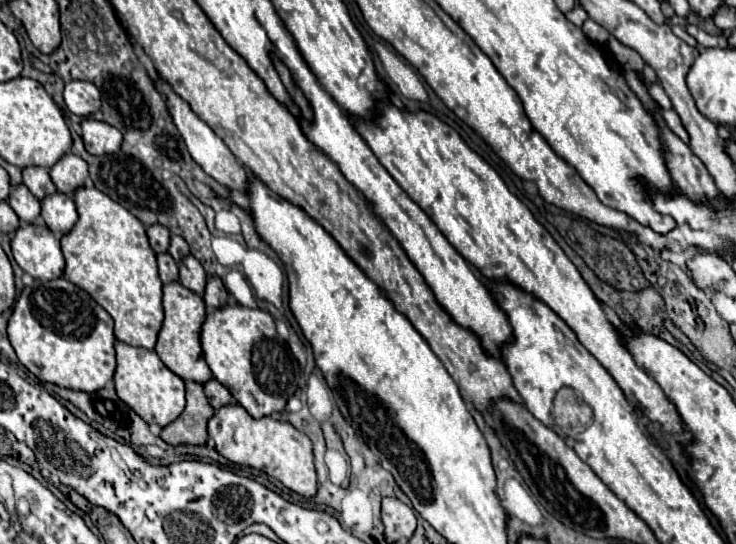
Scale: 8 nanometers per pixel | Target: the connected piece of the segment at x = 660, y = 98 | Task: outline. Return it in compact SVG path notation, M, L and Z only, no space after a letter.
M654 82L648 88L650 96L658 103L662 108L672 108L670 104L670 98L662 88L659 82Z

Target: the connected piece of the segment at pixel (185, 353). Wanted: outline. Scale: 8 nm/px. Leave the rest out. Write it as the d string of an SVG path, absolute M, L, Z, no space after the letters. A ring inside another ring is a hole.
M170 282L164 284L162 288L162 306L164 306L164 322L158 332L158 342L156 342L156 354L160 360L182 380L194 380L198 384L204 384L212 378L212 372L208 364L202 358L202 348L200 348L200 326L206 316L206 306L204 300L194 294L192 290L184 288L180 282Z

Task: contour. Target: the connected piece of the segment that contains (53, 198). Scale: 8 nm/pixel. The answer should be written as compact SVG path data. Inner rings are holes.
M54 192L54 194L46 196L40 204L42 204L40 214L42 214L46 226L56 234L68 232L78 220L74 200L62 192Z

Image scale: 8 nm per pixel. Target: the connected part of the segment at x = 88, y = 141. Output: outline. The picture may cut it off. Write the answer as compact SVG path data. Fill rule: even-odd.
M84 118L80 126L82 126L82 142L90 154L102 156L118 152L122 144L122 134L114 126L92 118Z

